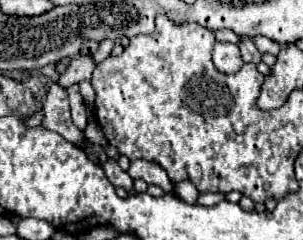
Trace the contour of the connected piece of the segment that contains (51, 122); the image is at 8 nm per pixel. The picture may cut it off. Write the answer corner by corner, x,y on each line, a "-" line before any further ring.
52,84
42,110
44,110
44,122
42,122
44,128
58,132
60,136
64,136
68,142
72,142
76,146
86,144
84,132
80,128
76,128
72,122
68,94
64,88
60,88
58,84

